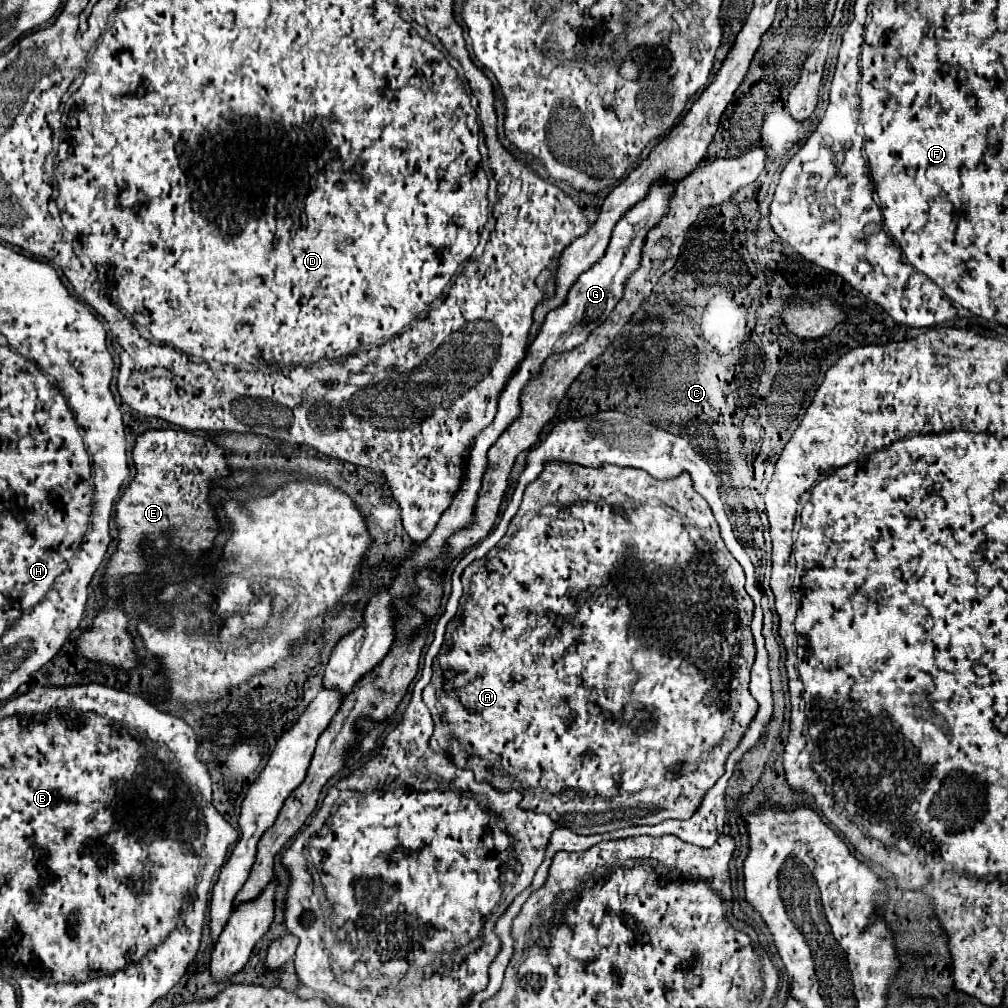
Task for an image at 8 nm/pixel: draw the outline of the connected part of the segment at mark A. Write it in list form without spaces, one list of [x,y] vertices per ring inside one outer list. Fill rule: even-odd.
[[[548,462],[540,476],[524,490],[524,500],[512,518],[508,536],[504,536],[484,560],[476,560],[476,572],[470,578],[468,594],[462,598],[460,610],[448,628],[450,642],[444,640],[444,648],[440,650],[442,656],[436,656],[432,666],[434,674],[426,688],[426,700],[432,698],[428,708],[434,720],[430,748],[446,752],[458,768],[468,768],[468,758],[476,758],[476,780],[486,780],[500,792],[510,788],[518,790],[522,794],[520,808],[530,808],[530,798],[526,794],[538,798],[540,792],[552,792],[552,796],[556,796],[556,792],[560,792],[560,796],[564,796],[564,792],[576,792],[580,800],[616,800],[616,796],[632,796],[632,792],[640,792],[640,788],[676,784],[680,776],[718,780],[724,774],[724,760],[728,760],[732,748],[740,744],[740,736],[744,736],[758,712],[758,704],[748,690],[756,646],[750,632],[752,612],[748,612],[748,604],[740,600],[740,592],[746,590],[740,588],[740,576],[728,576],[732,564],[728,564],[728,556],[724,556],[720,530],[708,502],[694,490],[688,500],[668,500],[668,504],[664,504],[664,500],[656,496],[656,488],[664,488],[664,482],[668,484],[668,480],[656,480],[654,476],[648,476],[648,472],[640,472],[640,468],[620,468],[612,464],[604,464],[604,468],[580,468],[580,464]],[[572,494],[578,496],[578,500],[572,500]],[[528,512],[540,512],[540,516],[524,520]],[[704,536],[712,536],[712,540],[704,544]],[[716,564],[720,564],[724,576],[704,584],[704,576],[716,572]],[[670,632],[686,634],[672,634],[674,644],[670,648]],[[696,652],[712,652],[712,656],[704,658],[716,660],[700,666],[696,664]]]

